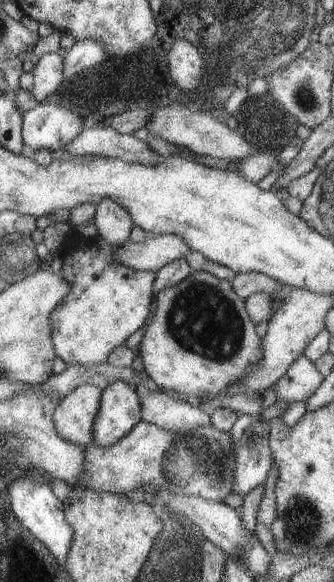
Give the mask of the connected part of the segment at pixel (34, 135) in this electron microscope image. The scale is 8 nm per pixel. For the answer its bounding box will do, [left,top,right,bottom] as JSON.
[23,103,83,153]

